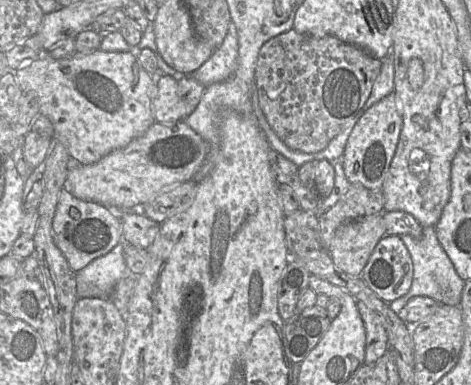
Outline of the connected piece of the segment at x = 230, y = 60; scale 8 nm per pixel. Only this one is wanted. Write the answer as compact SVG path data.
M230 24L223 43L189 76L204 86L230 78L237 67L238 37L234 24Z

